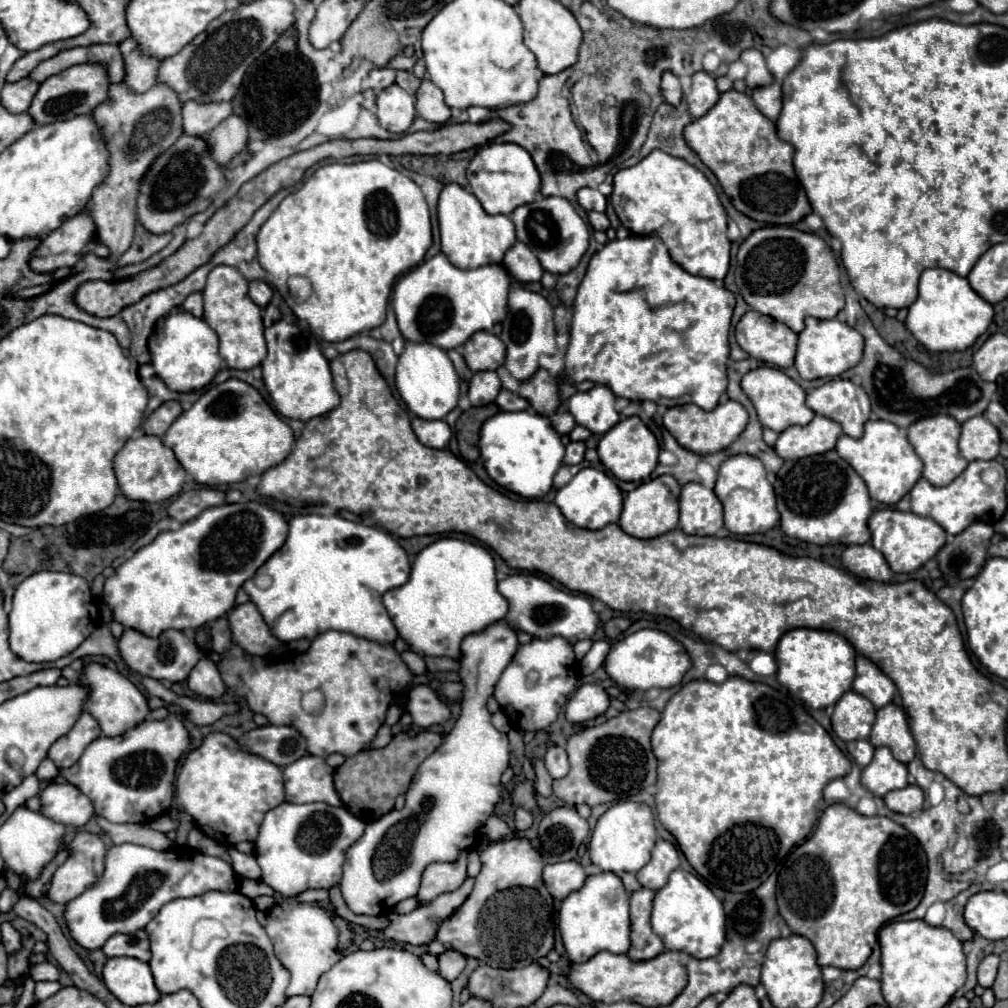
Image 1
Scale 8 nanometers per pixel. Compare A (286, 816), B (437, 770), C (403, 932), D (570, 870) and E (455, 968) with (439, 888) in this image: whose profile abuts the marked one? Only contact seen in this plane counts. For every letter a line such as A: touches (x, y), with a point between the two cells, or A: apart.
A: apart
B: touches (437, 861)
C: touches (443, 893)
D: apart
E: apart

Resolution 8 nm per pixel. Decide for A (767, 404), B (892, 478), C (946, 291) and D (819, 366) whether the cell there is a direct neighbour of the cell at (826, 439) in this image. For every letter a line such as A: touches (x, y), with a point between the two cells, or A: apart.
A: touches (797, 425)
B: touches (837, 440)
C: apart
D: apart

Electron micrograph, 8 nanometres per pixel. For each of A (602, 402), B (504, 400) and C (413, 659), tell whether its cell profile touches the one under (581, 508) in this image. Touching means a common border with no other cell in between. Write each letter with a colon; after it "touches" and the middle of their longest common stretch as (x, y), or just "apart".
A: apart
B: apart
C: apart

